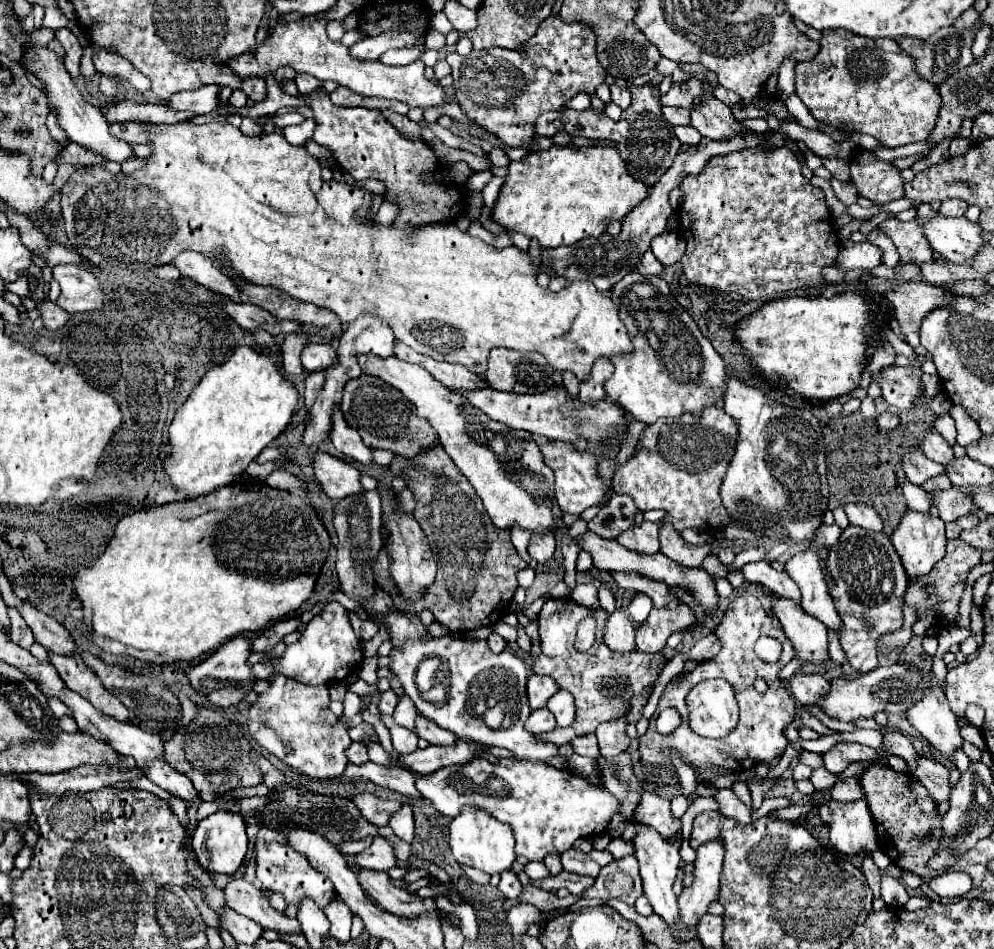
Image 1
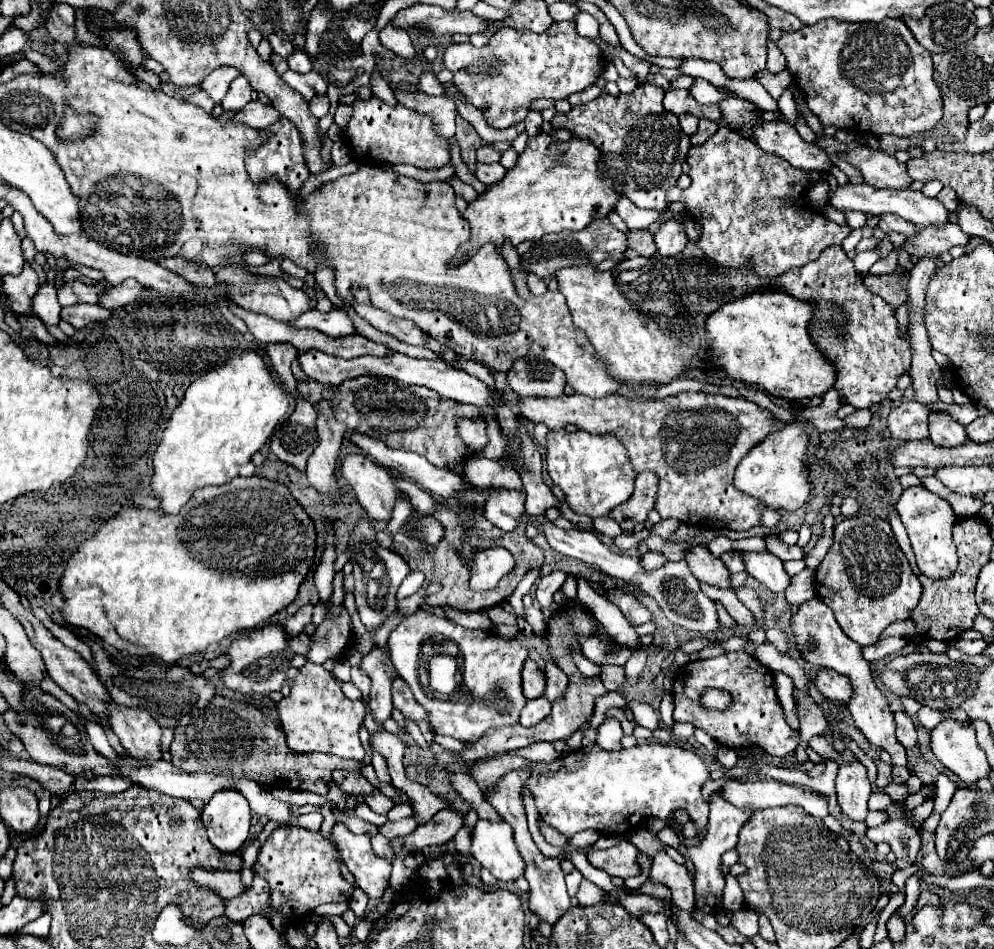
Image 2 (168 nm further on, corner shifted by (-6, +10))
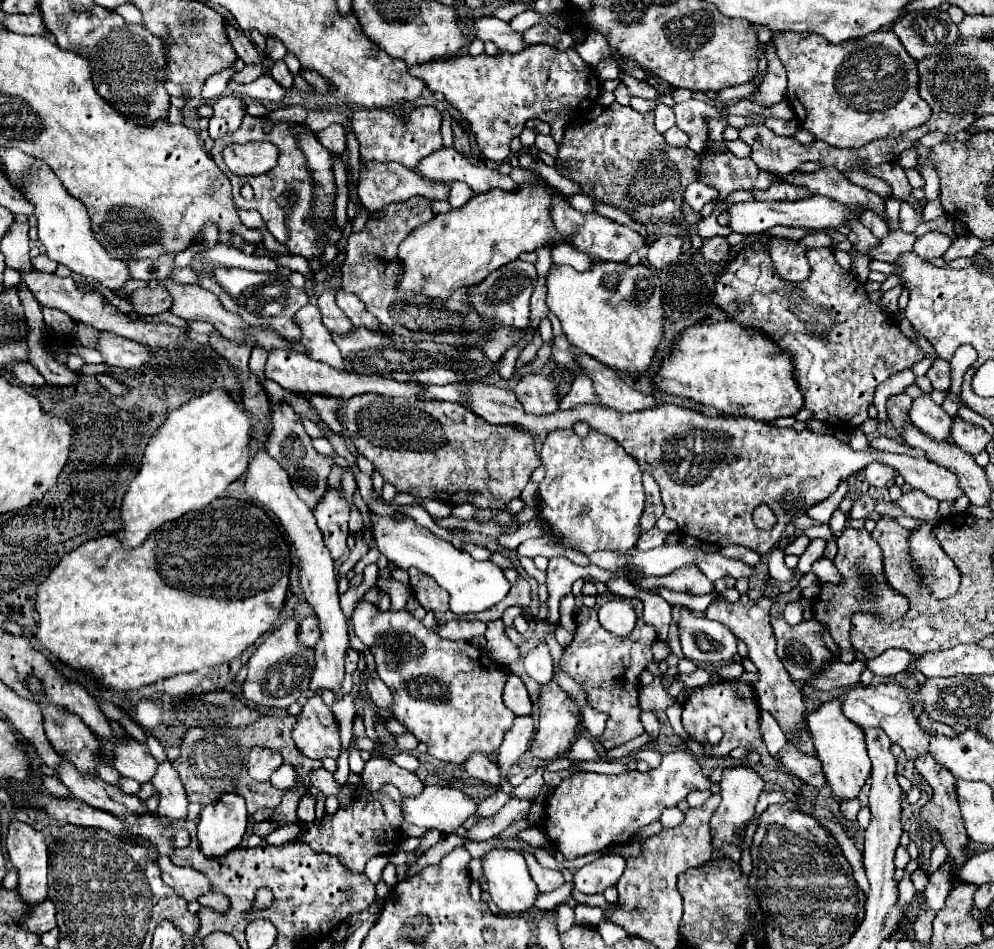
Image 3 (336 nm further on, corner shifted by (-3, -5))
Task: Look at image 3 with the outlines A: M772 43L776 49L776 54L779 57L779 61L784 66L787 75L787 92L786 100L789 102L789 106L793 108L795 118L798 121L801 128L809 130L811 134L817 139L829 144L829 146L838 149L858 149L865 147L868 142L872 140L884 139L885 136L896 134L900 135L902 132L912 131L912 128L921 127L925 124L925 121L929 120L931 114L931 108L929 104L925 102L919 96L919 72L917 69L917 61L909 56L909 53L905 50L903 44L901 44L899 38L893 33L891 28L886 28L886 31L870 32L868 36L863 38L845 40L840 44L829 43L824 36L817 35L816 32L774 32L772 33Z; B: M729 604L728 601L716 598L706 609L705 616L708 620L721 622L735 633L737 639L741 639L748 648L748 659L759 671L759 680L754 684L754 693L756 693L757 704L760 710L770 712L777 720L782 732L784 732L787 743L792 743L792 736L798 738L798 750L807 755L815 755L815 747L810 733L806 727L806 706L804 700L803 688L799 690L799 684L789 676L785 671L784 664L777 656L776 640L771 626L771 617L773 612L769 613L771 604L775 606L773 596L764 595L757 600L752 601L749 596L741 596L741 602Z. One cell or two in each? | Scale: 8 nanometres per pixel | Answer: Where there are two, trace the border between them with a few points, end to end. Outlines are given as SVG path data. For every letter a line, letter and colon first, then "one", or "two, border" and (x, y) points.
A: one
B: one

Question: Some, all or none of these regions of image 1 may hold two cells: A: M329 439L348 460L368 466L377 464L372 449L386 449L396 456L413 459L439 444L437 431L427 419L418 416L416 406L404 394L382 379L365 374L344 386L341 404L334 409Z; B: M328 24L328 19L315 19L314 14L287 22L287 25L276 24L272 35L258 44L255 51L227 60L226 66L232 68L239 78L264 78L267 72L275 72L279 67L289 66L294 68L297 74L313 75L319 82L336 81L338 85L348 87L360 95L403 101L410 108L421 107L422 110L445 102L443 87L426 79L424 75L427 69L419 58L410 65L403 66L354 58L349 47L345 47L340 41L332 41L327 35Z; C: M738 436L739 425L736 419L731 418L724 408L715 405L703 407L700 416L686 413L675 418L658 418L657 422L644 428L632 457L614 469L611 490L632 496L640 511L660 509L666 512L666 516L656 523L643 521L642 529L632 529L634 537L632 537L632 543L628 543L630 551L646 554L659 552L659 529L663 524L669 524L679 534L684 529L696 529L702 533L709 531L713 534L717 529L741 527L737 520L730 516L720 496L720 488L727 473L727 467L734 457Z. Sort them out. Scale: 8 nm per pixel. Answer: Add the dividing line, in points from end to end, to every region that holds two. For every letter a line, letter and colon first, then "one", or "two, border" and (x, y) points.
A: two, border (341, 404), (340, 409), (343, 420), (357, 432), (365, 444), (372, 448)
B: one
C: one

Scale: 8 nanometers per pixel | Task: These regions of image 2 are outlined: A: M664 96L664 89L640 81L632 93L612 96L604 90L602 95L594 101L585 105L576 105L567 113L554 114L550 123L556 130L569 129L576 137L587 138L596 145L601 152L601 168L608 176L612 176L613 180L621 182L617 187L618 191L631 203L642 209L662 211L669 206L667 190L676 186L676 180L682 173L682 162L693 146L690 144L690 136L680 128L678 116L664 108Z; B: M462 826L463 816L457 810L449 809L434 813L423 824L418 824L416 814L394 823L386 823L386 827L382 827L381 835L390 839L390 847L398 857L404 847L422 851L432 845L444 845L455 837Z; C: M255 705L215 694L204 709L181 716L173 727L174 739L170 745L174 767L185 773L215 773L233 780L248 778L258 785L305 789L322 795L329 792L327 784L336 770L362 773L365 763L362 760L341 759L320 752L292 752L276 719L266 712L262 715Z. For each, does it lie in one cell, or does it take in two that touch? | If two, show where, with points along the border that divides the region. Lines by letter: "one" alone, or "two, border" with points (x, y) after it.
A: one
B: two, border (419, 824), (408, 834), (394, 835), (389, 838)
C: one

